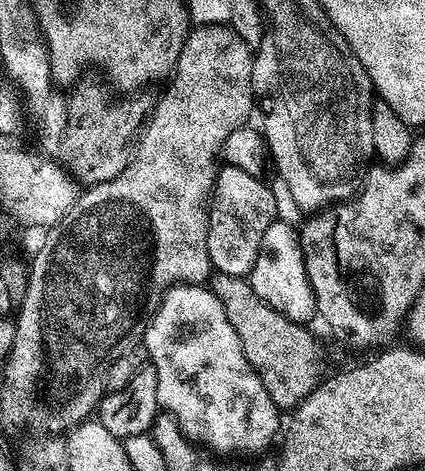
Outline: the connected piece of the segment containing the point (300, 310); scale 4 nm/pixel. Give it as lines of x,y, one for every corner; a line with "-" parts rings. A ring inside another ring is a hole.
276,221
264,229
256,261
248,276
252,289
272,309
276,309
293,323
309,324
310,318
318,315
318,306
302,256
299,232
290,223

